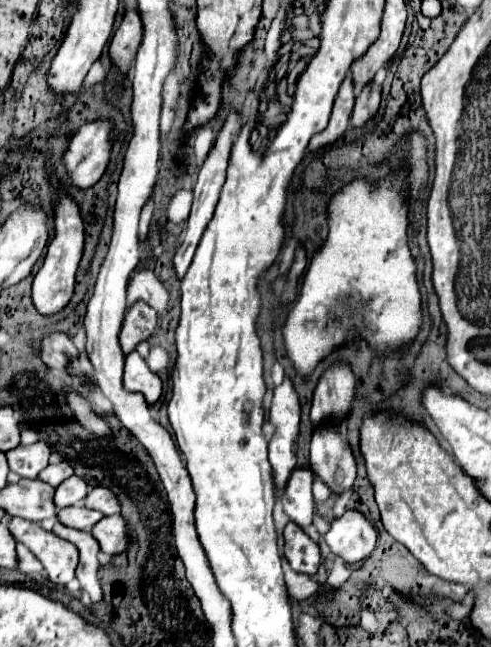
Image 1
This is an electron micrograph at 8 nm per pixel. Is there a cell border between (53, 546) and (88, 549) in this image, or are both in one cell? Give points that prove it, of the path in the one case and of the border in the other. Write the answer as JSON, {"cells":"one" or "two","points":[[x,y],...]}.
{"cells":"two","points":[[53,532],[57,537],[69,541],[69,543],[77,547],[79,558],[75,573],[76,577]]}

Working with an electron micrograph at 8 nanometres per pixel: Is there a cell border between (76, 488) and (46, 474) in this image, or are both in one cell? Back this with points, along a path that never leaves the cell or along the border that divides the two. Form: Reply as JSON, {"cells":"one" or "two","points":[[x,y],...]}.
{"cells":"two","points":[[55,488],[59,487],[65,479],[68,479],[75,473]]}

